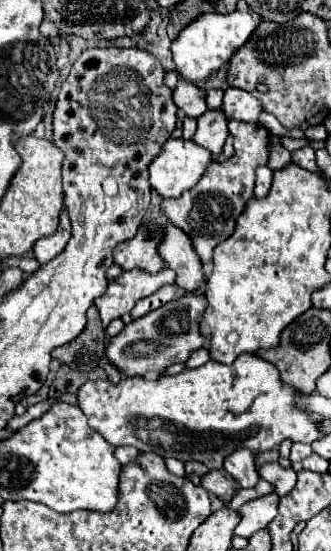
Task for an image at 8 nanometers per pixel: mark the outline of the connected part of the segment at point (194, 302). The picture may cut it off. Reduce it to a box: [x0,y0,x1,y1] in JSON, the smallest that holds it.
[106,293,206,377]

